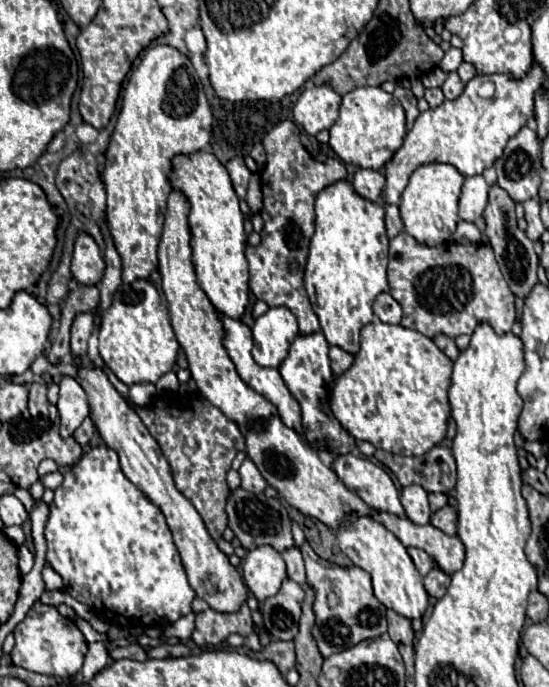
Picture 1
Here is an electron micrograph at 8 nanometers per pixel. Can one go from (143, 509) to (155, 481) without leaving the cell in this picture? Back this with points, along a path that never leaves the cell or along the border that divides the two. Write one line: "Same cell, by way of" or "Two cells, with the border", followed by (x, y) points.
Two cells, with the border (127, 477), (136, 487), (140, 488), (140, 491), (144, 493), (150, 503), (153, 503), (162, 511), (167, 524)

